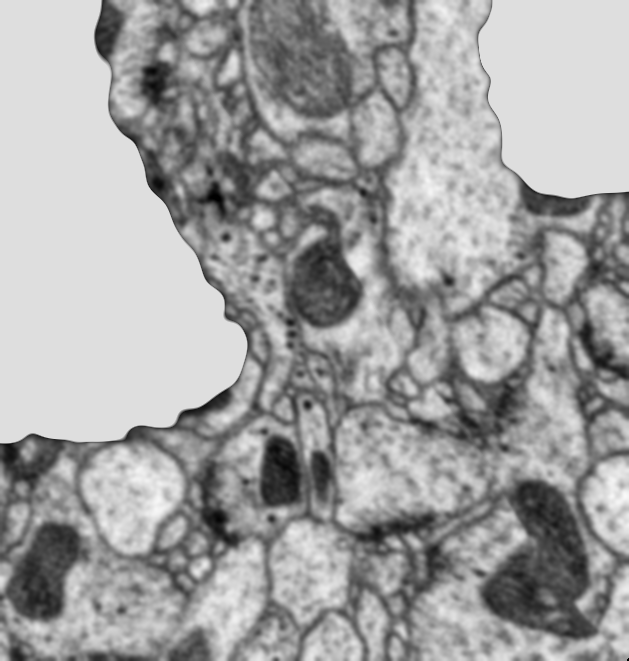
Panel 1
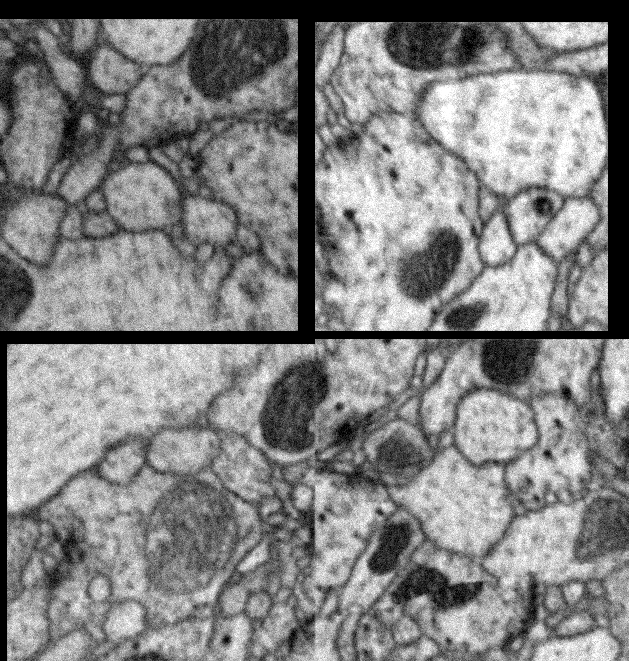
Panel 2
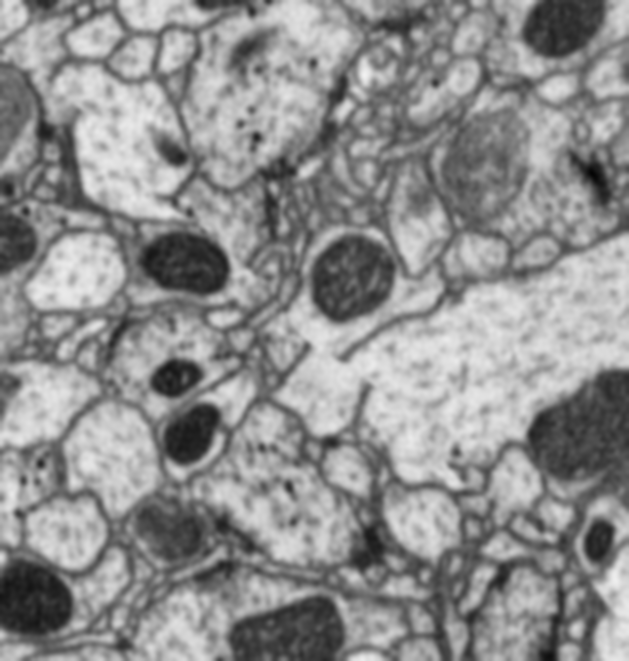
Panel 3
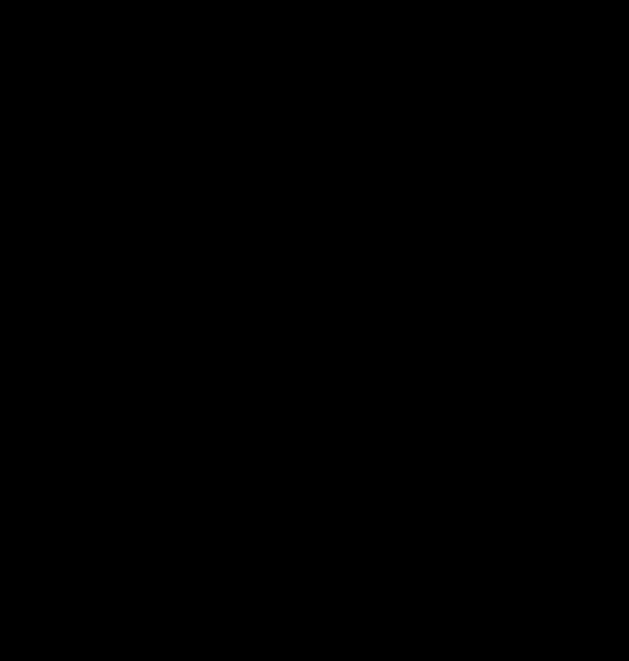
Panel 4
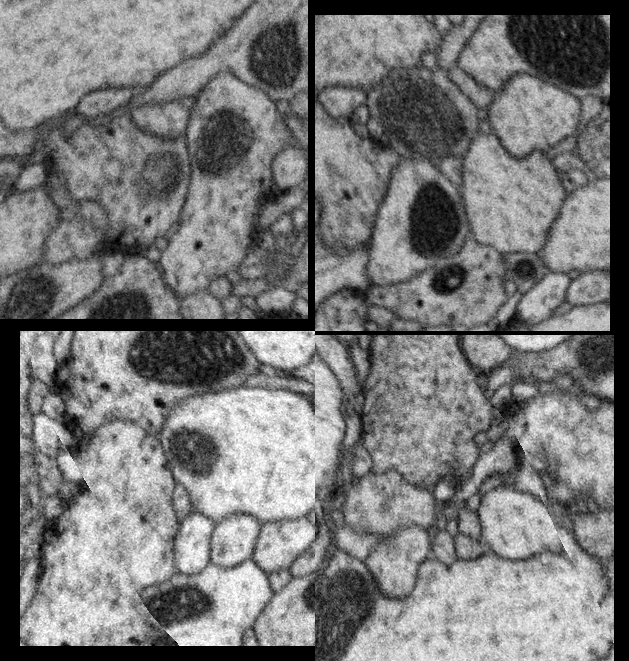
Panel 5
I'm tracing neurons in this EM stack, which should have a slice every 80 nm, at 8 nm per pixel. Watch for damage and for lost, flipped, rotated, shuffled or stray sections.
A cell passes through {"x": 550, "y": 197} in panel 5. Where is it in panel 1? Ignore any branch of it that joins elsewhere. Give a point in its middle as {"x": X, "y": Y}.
{"x": 309, "y": 568}

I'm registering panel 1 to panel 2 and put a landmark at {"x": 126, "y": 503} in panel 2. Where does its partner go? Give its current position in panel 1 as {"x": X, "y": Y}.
{"x": 360, "y": 39}

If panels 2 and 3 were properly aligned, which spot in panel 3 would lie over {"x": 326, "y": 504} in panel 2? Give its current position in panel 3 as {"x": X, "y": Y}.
{"x": 256, "y": 500}

